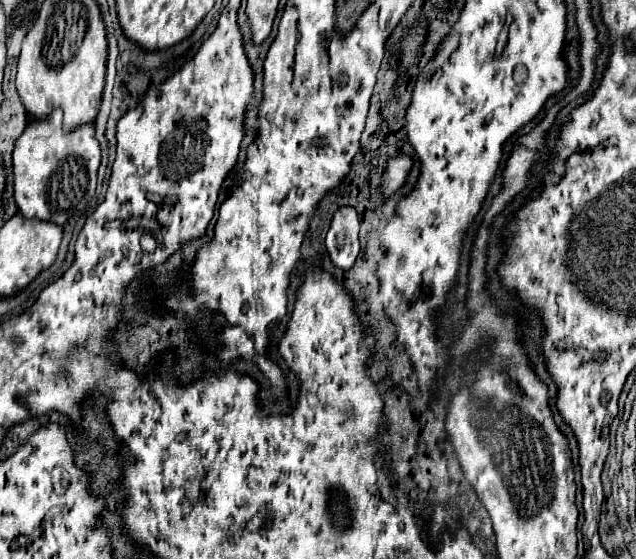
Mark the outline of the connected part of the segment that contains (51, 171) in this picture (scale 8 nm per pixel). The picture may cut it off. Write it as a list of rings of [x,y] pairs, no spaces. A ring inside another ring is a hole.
[[[53,110],[49,118],[33,120],[15,142],[13,174],[15,202],[25,218],[39,218],[63,226],[75,210],[83,210],[95,194],[101,146],[95,138],[93,124],[77,126],[65,132],[61,126],[61,110]]]

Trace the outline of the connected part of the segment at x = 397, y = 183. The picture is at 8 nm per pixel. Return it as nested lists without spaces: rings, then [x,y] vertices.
[[[397,152],[397,154],[389,160],[387,172],[385,172],[385,176],[383,176],[383,188],[381,188],[381,192],[383,192],[385,196],[391,196],[397,188],[403,186],[411,164],[413,164],[411,158],[405,156],[405,154],[401,154],[401,152]]]

